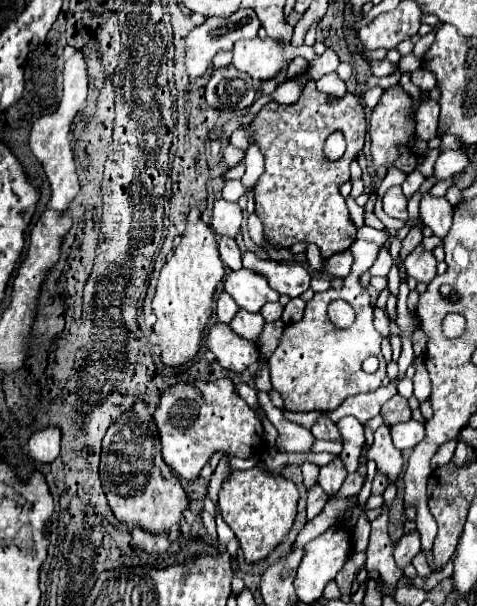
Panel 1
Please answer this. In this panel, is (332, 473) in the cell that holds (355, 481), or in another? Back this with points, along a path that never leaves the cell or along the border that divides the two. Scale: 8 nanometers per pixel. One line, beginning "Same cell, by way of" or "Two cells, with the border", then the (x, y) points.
Two cells, with the border (329, 495), (337, 493), (341, 489), (341, 486), (343, 485), (343, 482), (345, 481), (345, 478), (347, 477), (348, 473)

